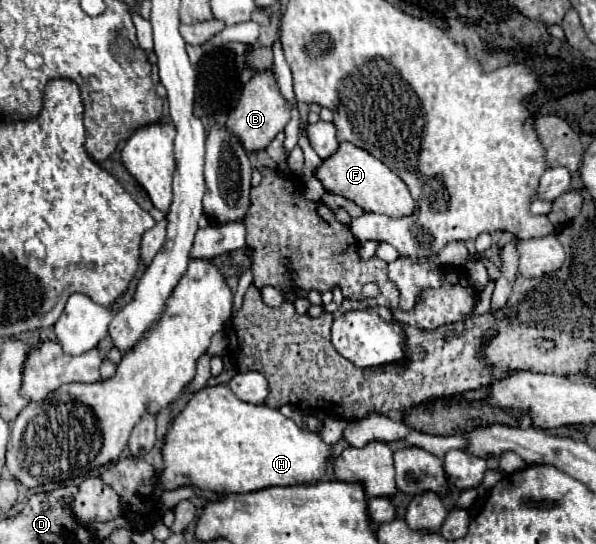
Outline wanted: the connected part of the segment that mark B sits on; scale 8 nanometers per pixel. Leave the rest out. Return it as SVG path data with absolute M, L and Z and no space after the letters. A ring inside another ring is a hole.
M262 71L262 73L256 73L244 85L240 101L238 101L236 109L230 113L230 117L226 121L226 129L240 139L242 147L248 153L256 153L256 151L264 149L276 137L276 133L286 127L288 119L290 119L290 105L280 95L276 77L270 71Z

